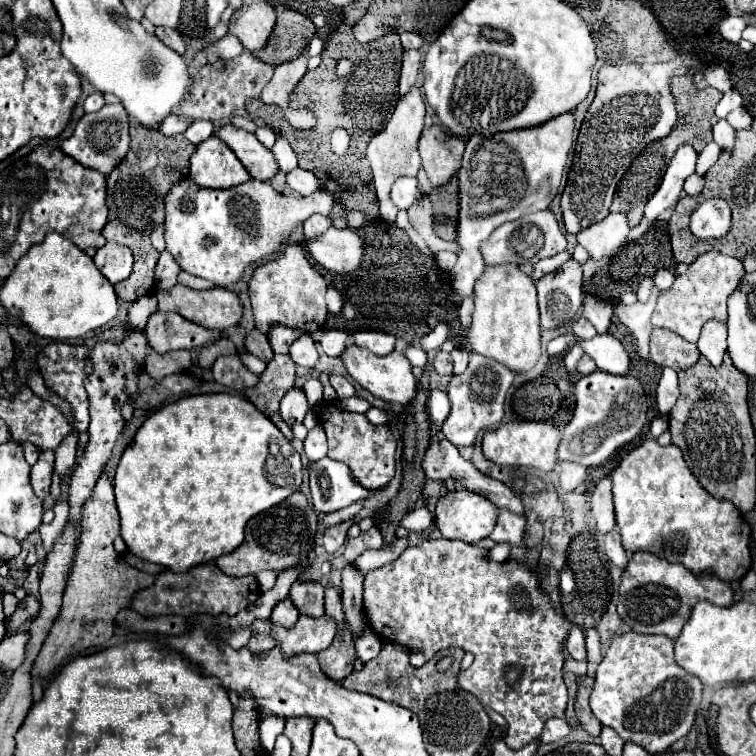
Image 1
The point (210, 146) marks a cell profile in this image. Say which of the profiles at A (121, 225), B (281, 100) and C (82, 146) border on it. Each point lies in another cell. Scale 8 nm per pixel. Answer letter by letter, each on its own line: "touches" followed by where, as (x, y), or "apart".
A: touches (188, 161)
B: apart
C: apart

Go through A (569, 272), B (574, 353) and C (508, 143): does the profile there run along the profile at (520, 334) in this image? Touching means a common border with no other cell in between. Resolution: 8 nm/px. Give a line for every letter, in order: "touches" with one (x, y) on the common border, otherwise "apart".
A: touches (538, 306)
B: apart
C: touches (478, 278)

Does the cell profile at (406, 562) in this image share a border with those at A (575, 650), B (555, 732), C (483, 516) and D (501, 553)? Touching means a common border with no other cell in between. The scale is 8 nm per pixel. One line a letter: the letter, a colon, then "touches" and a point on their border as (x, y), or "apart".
A: touches (565, 642)
B: touches (545, 721)
C: touches (457, 539)
D: touches (494, 560)

